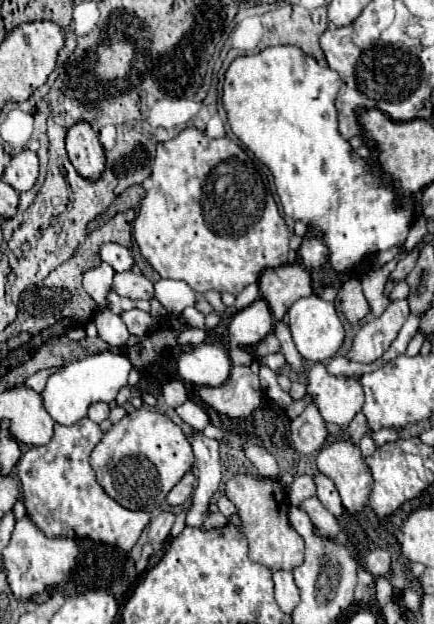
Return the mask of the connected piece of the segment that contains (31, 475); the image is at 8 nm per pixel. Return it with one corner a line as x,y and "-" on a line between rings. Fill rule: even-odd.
79,419
73,427
55,425
53,439
43,447
31,447
17,461
17,473
21,479
21,501
27,509
27,517
47,537
91,537
105,545
131,551
151,515
147,511
129,511
117,501
109,499
101,485
95,481
89,467
89,455
101,441
103,431
91,419

